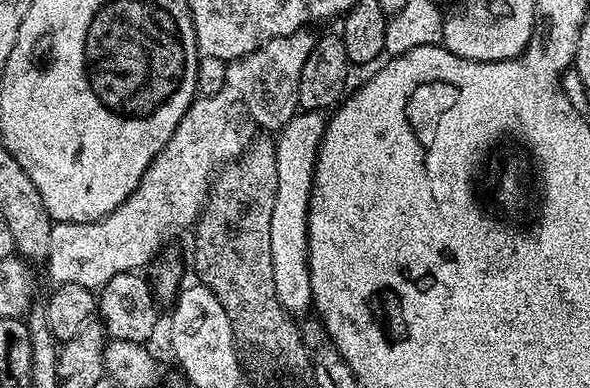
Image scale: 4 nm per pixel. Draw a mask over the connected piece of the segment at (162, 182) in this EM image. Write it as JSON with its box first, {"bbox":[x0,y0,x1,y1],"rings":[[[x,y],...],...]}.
{"bbox":[45,30,317,290],"rings":[[[304,30],[273,38],[253,50],[240,60],[232,60],[226,65],[227,77],[223,80],[219,92],[212,96],[200,95],[185,112],[185,118],[173,130],[173,138],[151,160],[145,170],[137,190],[117,210],[105,218],[93,222],[55,222],[51,225],[51,245],[45,261],[47,272],[51,275],[52,285],[76,284],[92,290],[102,289],[109,278],[125,274],[132,270],[143,270],[152,260],[164,251],[163,240],[175,236],[178,232],[194,229],[199,215],[207,207],[207,198],[211,195],[211,186],[217,173],[232,160],[239,159],[251,146],[258,128],[268,128],[268,133],[278,133],[300,111],[299,83],[301,70],[305,67],[305,58],[313,50],[317,39],[314,31]]]}

